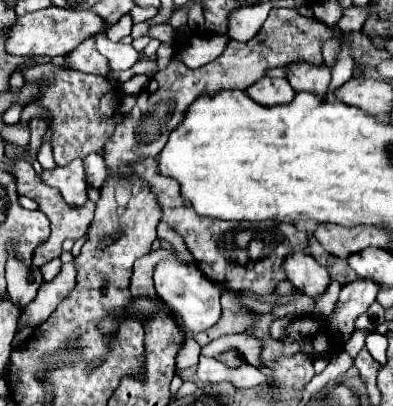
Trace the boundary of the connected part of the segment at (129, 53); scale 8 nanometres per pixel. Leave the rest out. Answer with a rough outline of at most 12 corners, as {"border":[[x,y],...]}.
{"border":[[97,36],[97,50],[111,70],[129,70],[139,60],[131,44]]}

